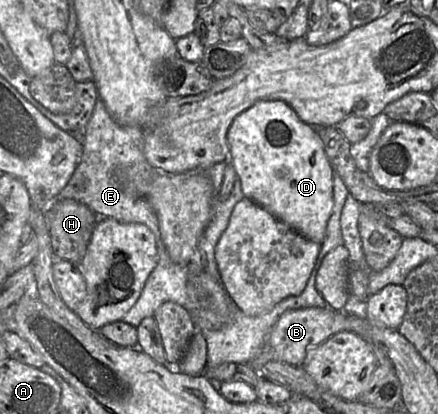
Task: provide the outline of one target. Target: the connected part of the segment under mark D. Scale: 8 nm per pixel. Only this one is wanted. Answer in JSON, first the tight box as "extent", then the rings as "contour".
{"extent":[227,100,333,245],"contour":[[[259,100],[235,117],[227,133],[227,142],[229,147],[229,161],[232,163],[237,177],[241,182],[244,197],[257,203],[278,220],[307,239],[321,245],[325,238],[327,222],[333,208],[333,170],[324,153],[322,141],[317,135],[315,127],[304,123],[294,110],[282,100]]]}

